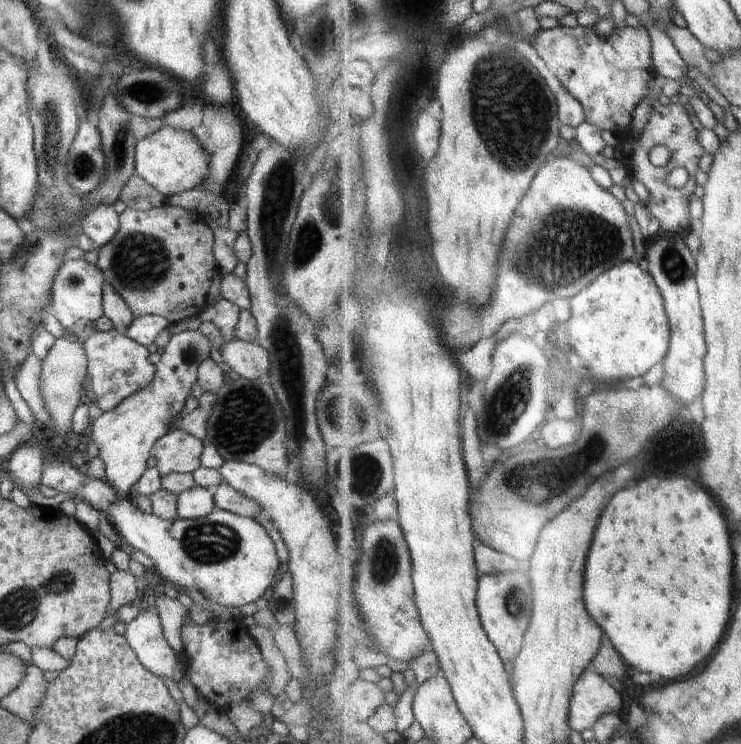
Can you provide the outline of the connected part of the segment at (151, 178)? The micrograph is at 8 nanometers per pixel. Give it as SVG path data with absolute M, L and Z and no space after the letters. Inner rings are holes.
M164 126L135 143L135 174L166 198L200 187L209 175L210 155L190 132Z

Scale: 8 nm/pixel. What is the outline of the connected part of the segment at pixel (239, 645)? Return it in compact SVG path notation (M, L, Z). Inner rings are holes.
M185 616L180 632L183 650L187 655L185 674L200 698L219 710L228 710L232 704L240 702L249 702L253 708L251 700L256 693L258 696L264 693L269 696L270 667L242 620L212 617L207 623L197 624L190 616ZM256 690L262 690L262 693Z

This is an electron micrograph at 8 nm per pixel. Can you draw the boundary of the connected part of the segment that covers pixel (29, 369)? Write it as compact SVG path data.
M32 352L17 366L13 373L16 388L22 398L31 408L37 425L41 427L49 419L47 410L43 403L43 396L39 389L41 380L41 360Z

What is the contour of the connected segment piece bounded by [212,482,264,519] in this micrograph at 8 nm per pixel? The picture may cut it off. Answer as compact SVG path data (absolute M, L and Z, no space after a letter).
M220 483L212 492L216 509L222 509L250 519L254 519L254 516L258 516L260 513L264 515L263 510L255 501L246 498L228 483Z

